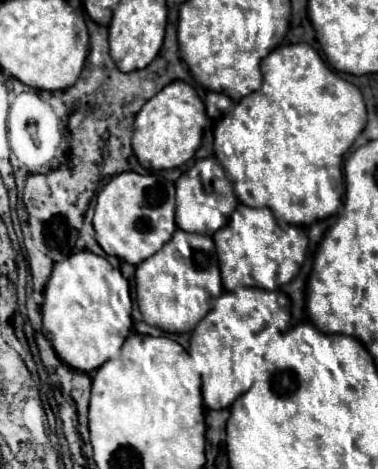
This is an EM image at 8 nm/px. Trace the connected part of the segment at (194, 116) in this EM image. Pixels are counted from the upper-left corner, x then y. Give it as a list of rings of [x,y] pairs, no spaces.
[[[174,80],[172,84],[164,86],[154,98],[150,98],[136,114],[132,134],[134,154],[144,168],[148,168],[148,164],[152,170],[178,168],[186,164],[190,158],[194,158],[202,142],[204,124],[206,124],[206,110],[196,90],[182,80]]]

